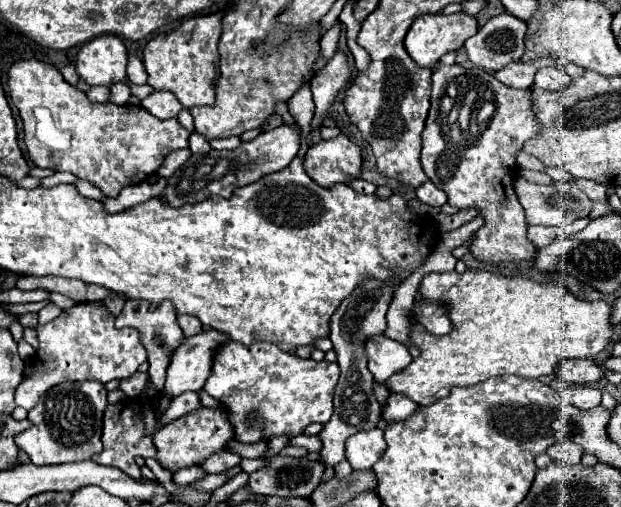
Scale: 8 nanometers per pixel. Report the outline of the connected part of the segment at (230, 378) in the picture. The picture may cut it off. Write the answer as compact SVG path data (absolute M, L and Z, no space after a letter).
M236 341L222 343L212 359L212 371L204 389L226 403L236 441L258 443L274 435L300 435L310 423L326 423L332 417L332 397L338 383L338 363L300 359L272 343L240 345Z

